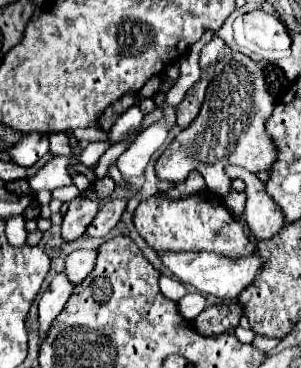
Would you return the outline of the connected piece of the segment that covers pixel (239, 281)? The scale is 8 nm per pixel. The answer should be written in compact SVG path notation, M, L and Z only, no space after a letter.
M157 252L157 256L163 262L163 266L167 266L171 274L177 276L181 282L195 286L203 294L211 294L223 300L235 300L239 292L243 292L243 288L247 288L255 280L263 264L257 252L241 260L229 260L225 256L215 256L211 252Z

